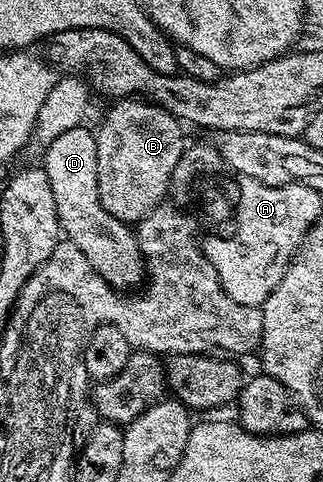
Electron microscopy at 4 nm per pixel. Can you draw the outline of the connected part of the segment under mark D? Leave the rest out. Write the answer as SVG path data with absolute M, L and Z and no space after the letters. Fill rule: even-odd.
M82 125L70 131L65 131L62 135L57 135L53 142L44 148L45 161L42 162L41 166L46 171L51 185L60 230L64 233L64 236L81 249L90 265L110 285L118 289L126 289L125 287L133 287L144 280L145 258L140 249L138 234L126 222L117 219L101 206L100 193L97 191L95 133L87 128L88 126Z

